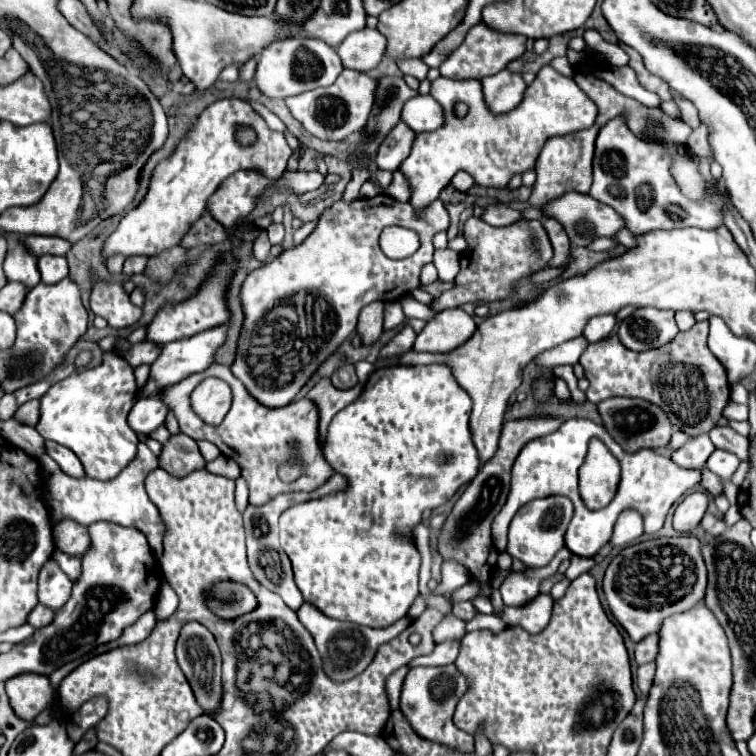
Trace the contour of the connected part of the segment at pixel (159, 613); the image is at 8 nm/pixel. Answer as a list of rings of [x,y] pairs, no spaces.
[[[164,583],[162,589],[160,589],[158,603],[156,603],[156,607],[154,607],[154,615],[156,615],[156,619],[158,619],[158,621],[168,619],[168,617],[176,611],[176,607],[178,607],[178,597],[176,597],[174,589],[172,589],[168,583]]]

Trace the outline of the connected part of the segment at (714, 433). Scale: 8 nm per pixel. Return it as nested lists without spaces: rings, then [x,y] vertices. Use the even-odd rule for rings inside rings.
[[[718,425],[708,435],[710,435],[710,439],[712,439],[712,443],[714,443],[716,449],[730,451],[730,453],[738,455],[740,461],[746,461],[748,459],[748,437],[742,437],[732,427]]]

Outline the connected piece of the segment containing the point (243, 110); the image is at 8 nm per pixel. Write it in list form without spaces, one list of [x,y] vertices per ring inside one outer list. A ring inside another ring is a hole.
[[[220,99],[206,107],[202,115],[192,123],[186,139],[178,145],[174,155],[162,161],[150,181],[144,201],[128,211],[118,229],[106,239],[104,255],[122,253],[124,257],[146,255],[154,257],[162,249],[178,245],[190,225],[206,211],[208,197],[218,185],[242,169],[256,169],[270,179],[280,177],[286,171],[286,161],[292,155],[282,133],[266,127],[266,121],[242,99]],[[238,127],[250,127],[256,133],[256,141],[248,147],[238,143]]]

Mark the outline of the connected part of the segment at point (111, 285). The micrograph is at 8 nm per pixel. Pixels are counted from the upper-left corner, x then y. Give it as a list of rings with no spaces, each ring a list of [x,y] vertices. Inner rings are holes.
[[[96,281],[92,285],[90,309],[104,317],[114,329],[136,325],[142,317],[142,309],[132,305],[120,281]]]

